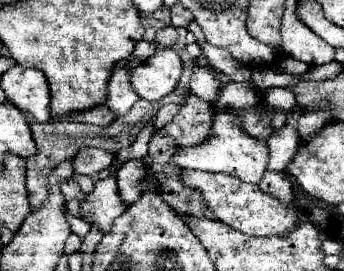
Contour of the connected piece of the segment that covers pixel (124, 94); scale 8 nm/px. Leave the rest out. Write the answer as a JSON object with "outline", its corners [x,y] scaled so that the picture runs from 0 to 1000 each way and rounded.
{"outline":[[[381,221],[363,251],[328,266],[317,310],[311,310],[311,369],[305,391],[346,435],[358,421],[369,421],[369,406],[404,369],[404,354],[387,339],[369,258],[381,236],[404,236],[410,221]]]}

